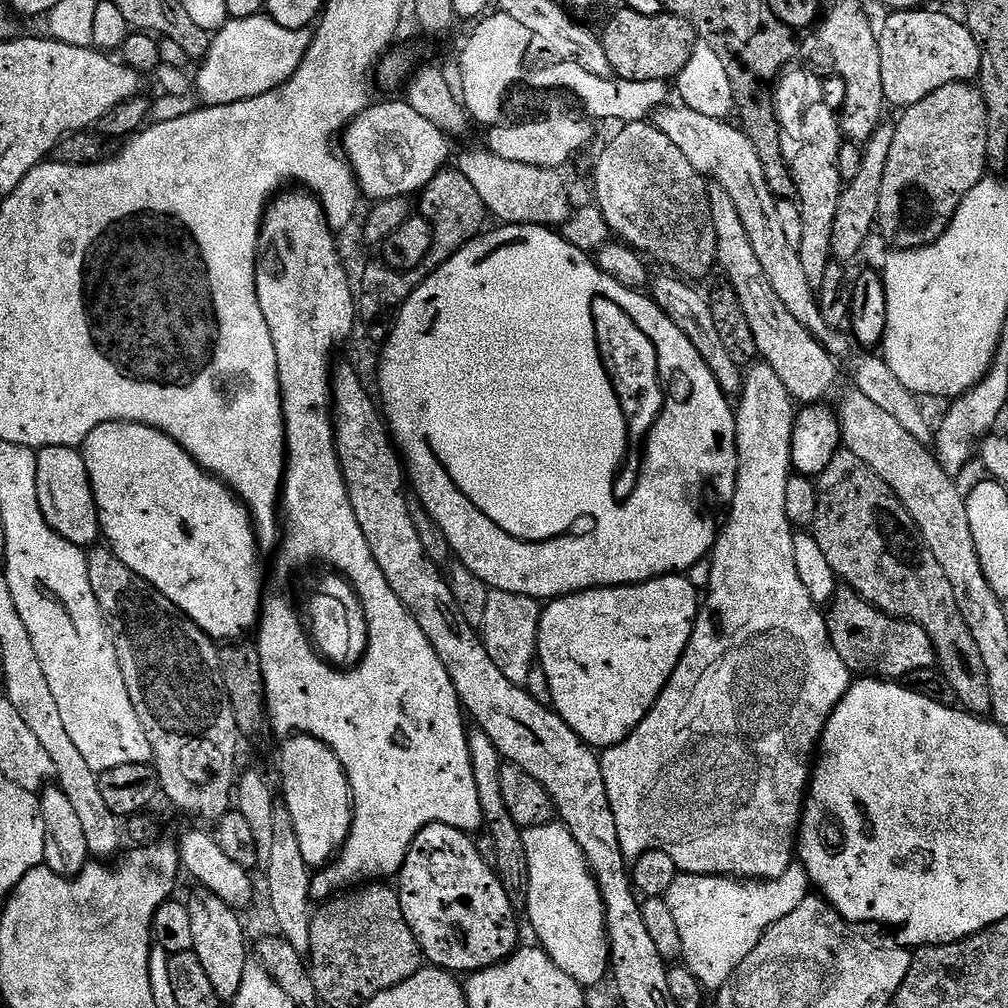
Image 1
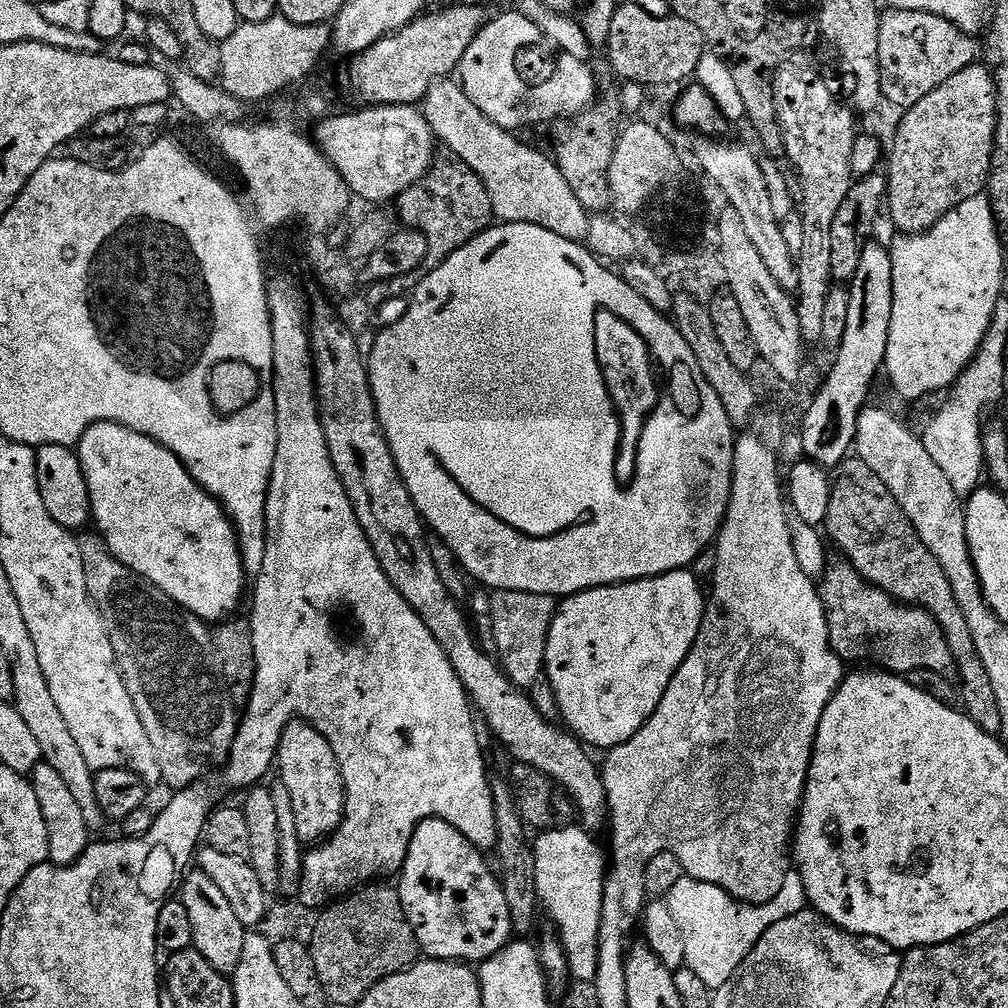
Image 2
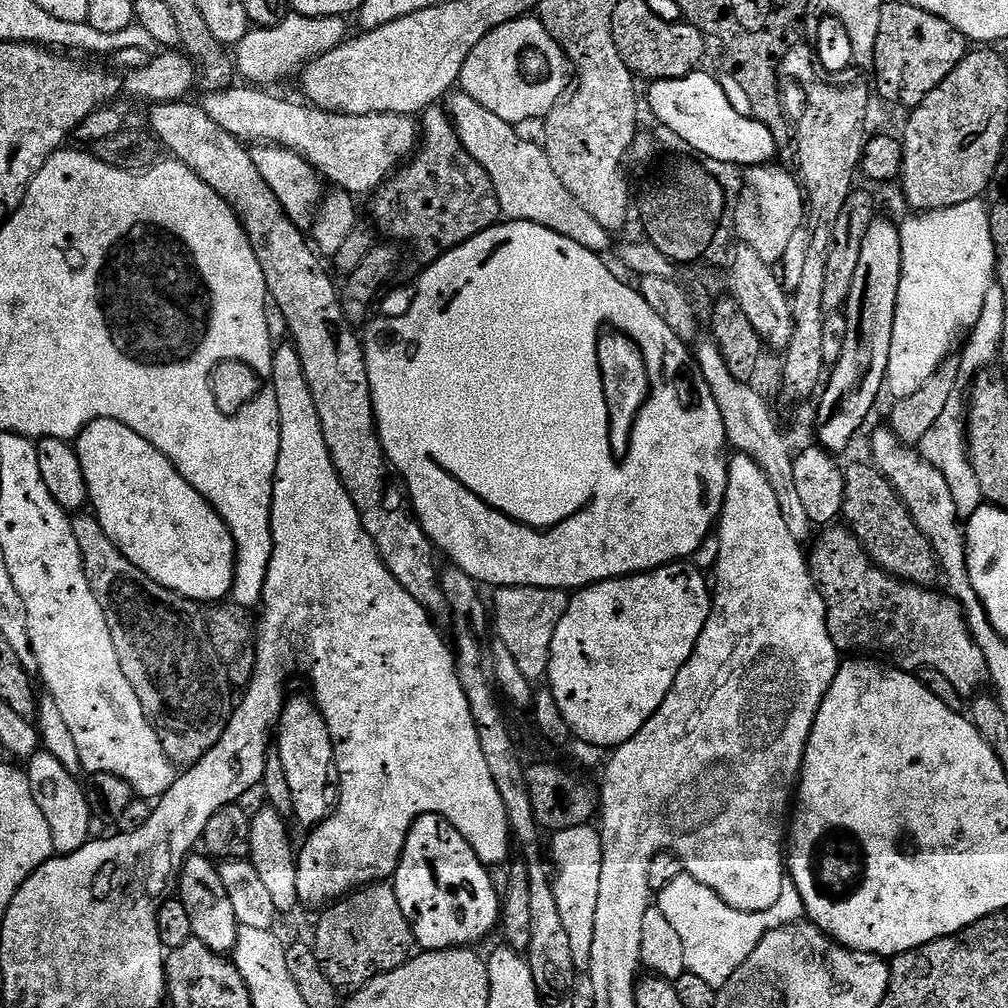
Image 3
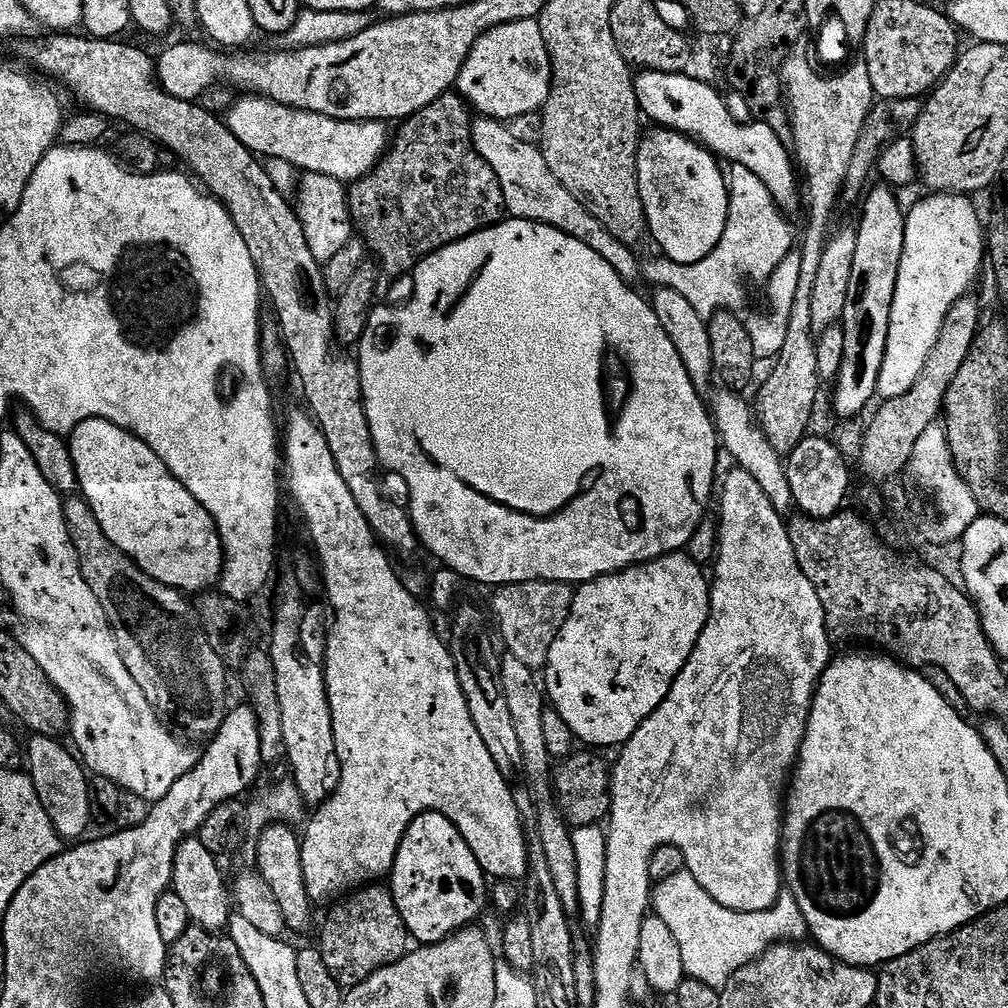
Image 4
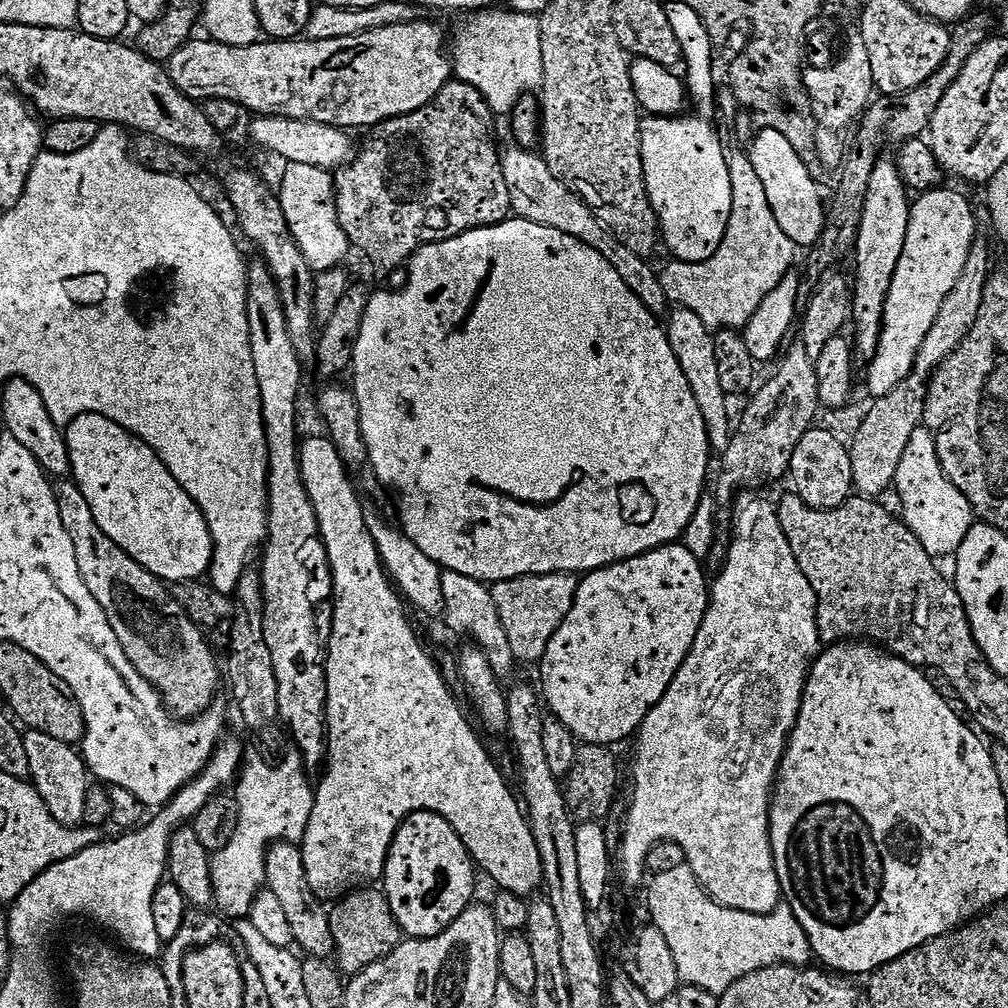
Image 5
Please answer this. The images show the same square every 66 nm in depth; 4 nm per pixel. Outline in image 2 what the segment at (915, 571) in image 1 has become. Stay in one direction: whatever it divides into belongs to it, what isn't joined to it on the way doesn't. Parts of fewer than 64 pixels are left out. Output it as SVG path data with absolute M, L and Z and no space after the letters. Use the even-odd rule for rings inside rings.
M858 458L842 461L831 483L827 539L844 551L843 559L858 570L863 580L877 584L902 604L925 608L934 617L952 651L955 671L960 671L958 691L963 711L982 730L1000 734L1002 713L998 711L998 697L986 674L986 666L982 666L982 658L978 658L978 650L974 650L974 638L970 638L966 618L962 610L958 610L954 590L950 590L950 578L946 578L942 566L938 566L938 558L926 550L926 542L918 538L918 530L914 530L910 518L906 518L886 482L882 482L866 462Z

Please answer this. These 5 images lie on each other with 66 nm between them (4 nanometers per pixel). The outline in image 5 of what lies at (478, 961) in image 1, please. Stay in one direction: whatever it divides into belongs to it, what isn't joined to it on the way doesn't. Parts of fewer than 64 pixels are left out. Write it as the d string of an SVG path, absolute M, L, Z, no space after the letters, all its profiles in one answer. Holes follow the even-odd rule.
M412 812L404 819L404 824L396 831L394 842L388 851L382 877L382 891L390 902L390 910L398 922L401 933L414 940L425 940L442 934L468 908L472 907L476 892L478 869L472 863L472 855L466 850L462 838L436 812Z

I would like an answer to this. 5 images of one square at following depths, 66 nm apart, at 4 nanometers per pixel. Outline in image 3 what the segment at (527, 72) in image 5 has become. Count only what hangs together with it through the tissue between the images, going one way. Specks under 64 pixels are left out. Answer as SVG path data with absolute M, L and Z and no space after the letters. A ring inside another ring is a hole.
M529 14L514 22L506 22L486 34L486 38L474 46L470 58L466 58L466 66L462 66L458 84L467 96L478 102L478 106L486 106L490 114L498 114L502 122L521 126L527 120L539 121L551 112L554 105L565 99L570 88L570 65L567 56L556 45L556 40L548 33L543 22ZM527 48L537 48L544 52L548 69L541 80L527 80L520 73L520 55Z

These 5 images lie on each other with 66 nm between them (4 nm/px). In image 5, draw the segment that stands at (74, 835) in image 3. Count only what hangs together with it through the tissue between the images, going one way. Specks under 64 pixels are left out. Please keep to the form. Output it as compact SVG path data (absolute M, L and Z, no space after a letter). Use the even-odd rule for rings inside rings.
M31 730L24 732L24 745L30 783L42 802L46 802L46 810L50 810L58 822L69 826L83 825L86 794L90 787L90 773L83 755L71 744L58 742L58 738L50 738L50 734Z

